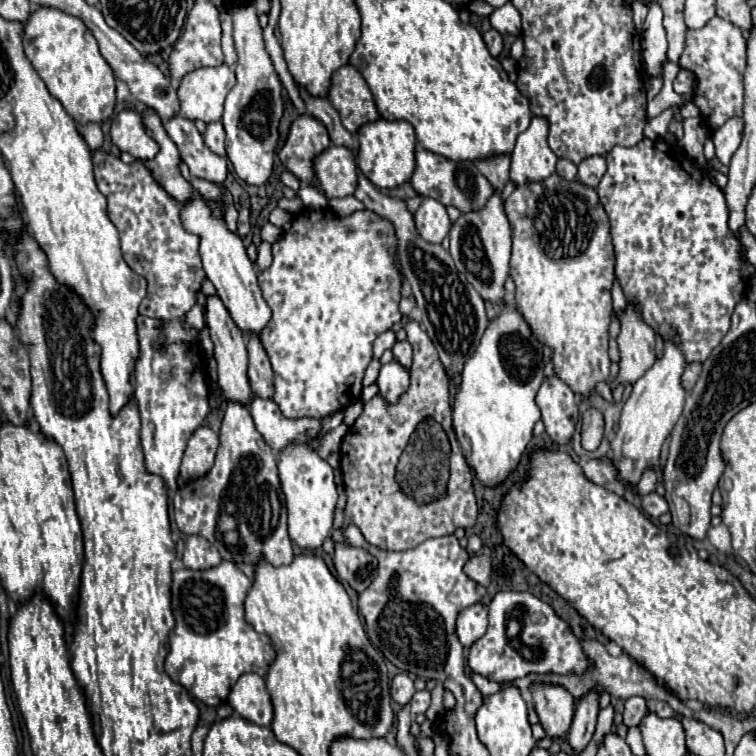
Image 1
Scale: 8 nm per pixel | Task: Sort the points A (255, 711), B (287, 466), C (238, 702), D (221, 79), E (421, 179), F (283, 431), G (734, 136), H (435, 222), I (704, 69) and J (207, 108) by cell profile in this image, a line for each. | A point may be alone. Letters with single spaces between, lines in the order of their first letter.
A C
B
D J
E
F
G
H
I

